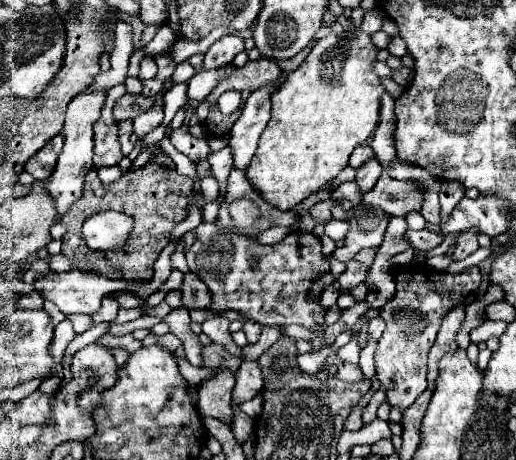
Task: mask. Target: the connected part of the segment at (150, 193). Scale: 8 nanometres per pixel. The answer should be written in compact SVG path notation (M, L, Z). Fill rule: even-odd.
M161 151L137 169L135 173L125 173L121 179L117 179L111 185L101 185L95 171L89 171L85 177L85 189L83 197L77 199L73 209L65 213L61 223L67 227L67 233L63 235L63 255L83 265L87 271L95 271L99 275L107 275L111 279L151 279L153 277L153 263L157 261L161 249L171 241L171 229L181 223L187 217L187 203L193 189L193 181L189 177L179 177L175 169L171 169L171 159ZM99 211L123 211L131 217L135 217L135 227L131 231L131 241L125 245L123 251L107 251L97 253L89 251L81 237L81 225L87 217Z

